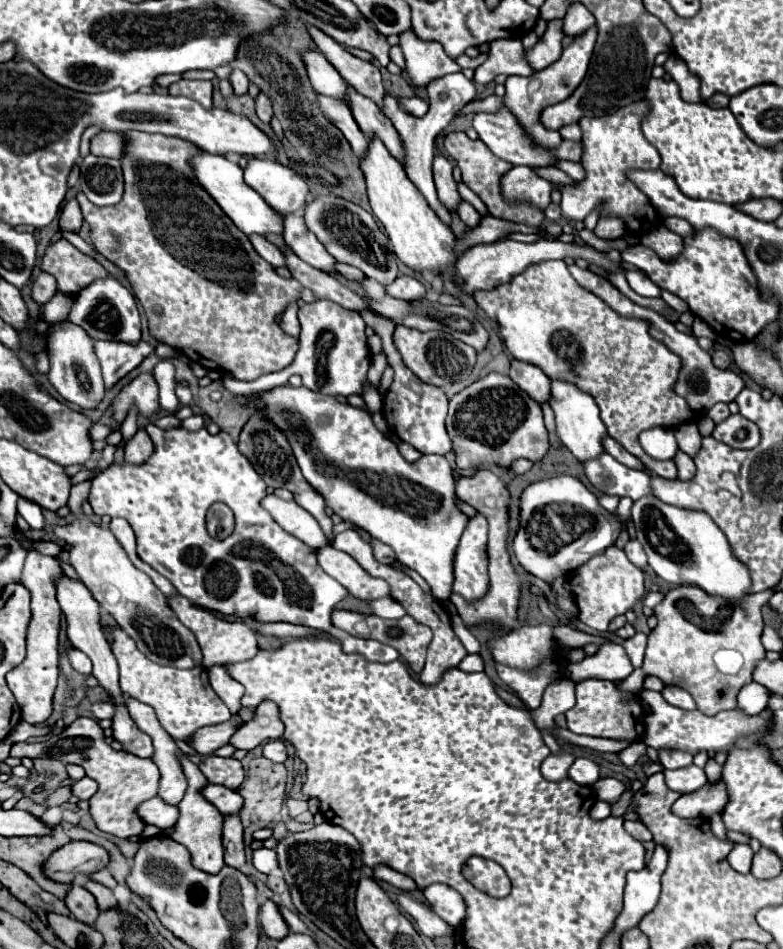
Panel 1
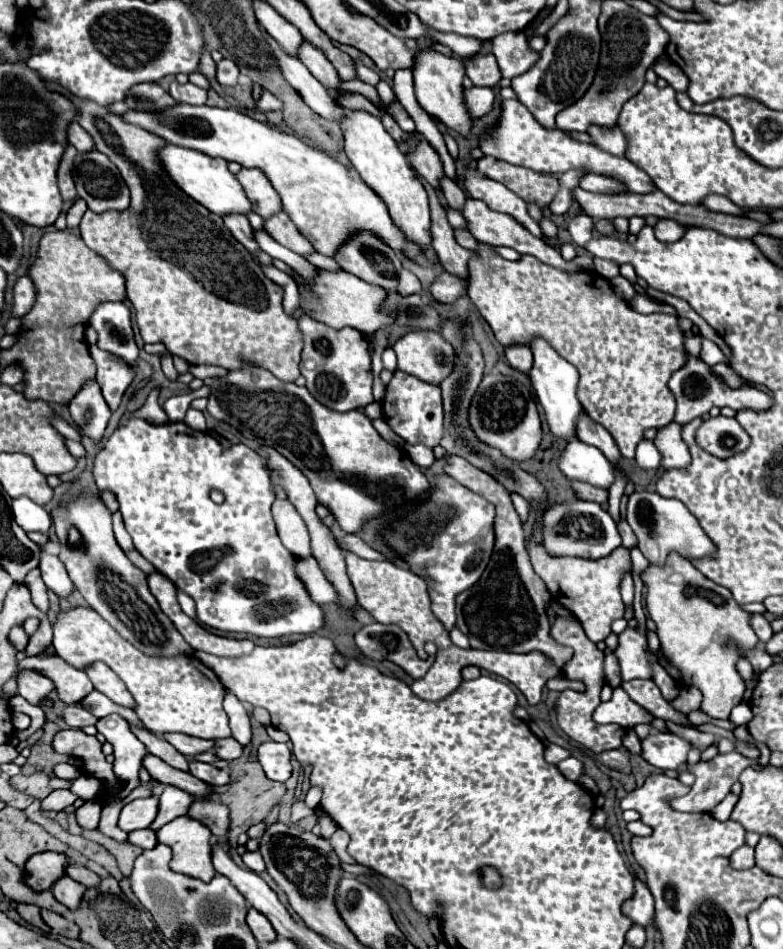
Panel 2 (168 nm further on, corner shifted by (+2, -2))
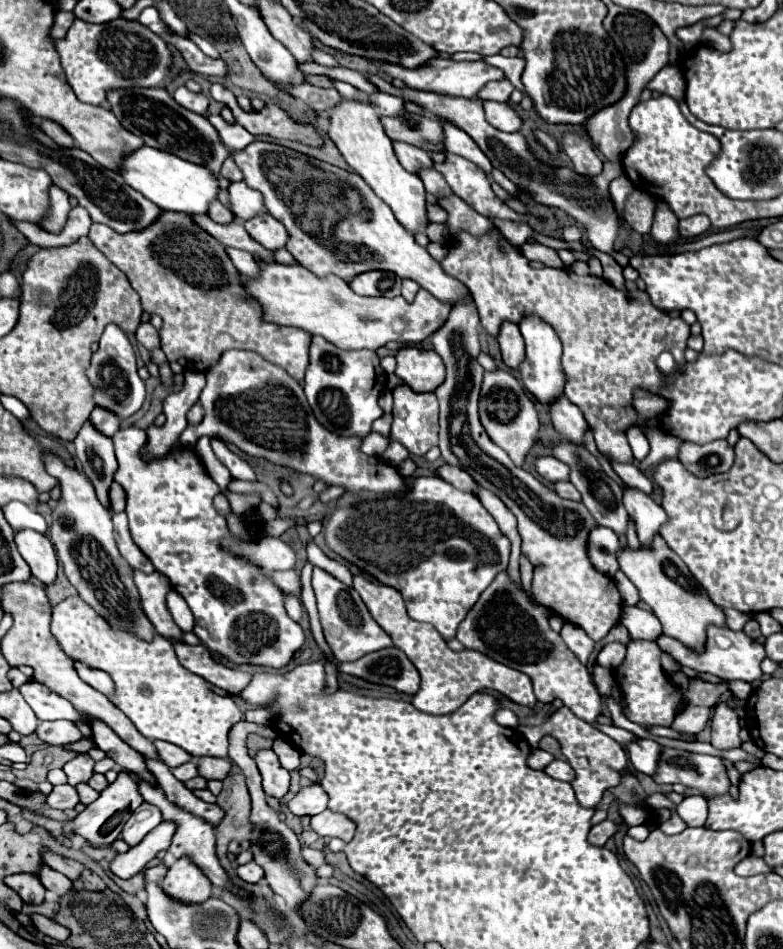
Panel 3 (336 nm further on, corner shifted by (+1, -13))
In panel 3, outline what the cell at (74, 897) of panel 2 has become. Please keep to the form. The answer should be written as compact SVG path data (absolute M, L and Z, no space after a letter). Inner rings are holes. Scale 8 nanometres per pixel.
M40 866L40 870L38 870L38 878L40 878L40 882L42 882L42 886L44 888L48 888L48 890L52 890L52 892L56 892L58 896L62 896L62 894L66 894L70 888L72 888L72 882L64 876L64 874L60 874L60 872L56 872L56 870L52 870L50 866Z

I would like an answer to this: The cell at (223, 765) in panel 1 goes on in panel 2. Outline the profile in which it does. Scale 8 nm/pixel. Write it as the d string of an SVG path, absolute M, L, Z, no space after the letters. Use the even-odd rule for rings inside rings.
M193 761L191 763L191 775L195 775L197 779L217 787L217 785L225 785L231 781L231 775L225 771L225 769L217 769L215 765L209 765L209 763L201 763L201 761Z

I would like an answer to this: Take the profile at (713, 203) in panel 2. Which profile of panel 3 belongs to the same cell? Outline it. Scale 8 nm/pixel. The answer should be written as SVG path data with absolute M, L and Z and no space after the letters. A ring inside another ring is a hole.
M696 214L680 220L680 236L682 238L698 238L710 230L710 218L704 214Z

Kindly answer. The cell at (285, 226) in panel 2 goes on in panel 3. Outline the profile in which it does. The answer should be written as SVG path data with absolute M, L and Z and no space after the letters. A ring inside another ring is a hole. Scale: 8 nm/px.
M268 212L258 214L256 218L246 220L244 222L244 228L266 250L278 250L278 248L284 248L286 246L286 240L288 240L286 228L274 216L270 216Z

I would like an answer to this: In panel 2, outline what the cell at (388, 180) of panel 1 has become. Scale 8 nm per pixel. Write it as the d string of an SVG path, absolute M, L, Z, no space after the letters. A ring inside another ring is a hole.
M353 111L341 121L341 129L345 135L345 153L349 161L353 163L361 179L367 183L367 187L373 187L373 191L383 199L395 227L399 227L403 235L421 249L429 247L431 219L427 193L423 191L423 185L409 167L405 155L399 151L395 139L381 125L381 119L363 111Z

